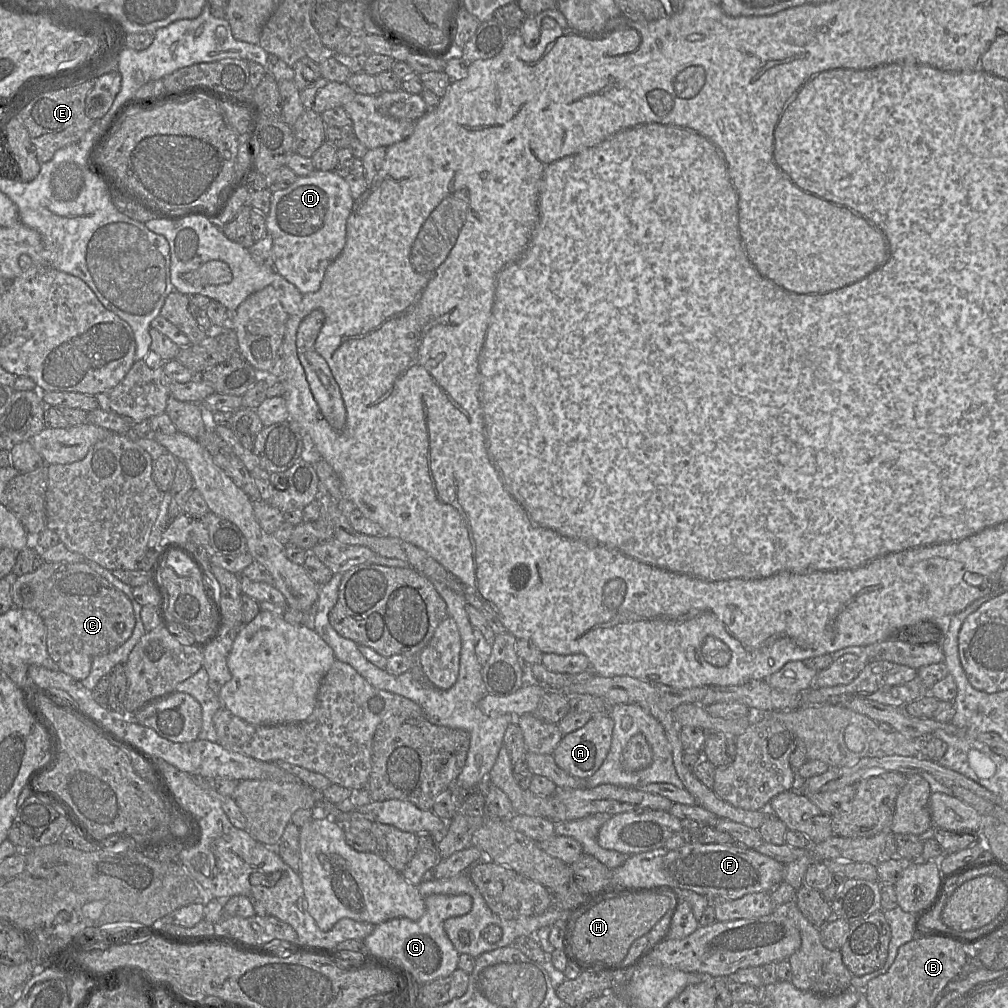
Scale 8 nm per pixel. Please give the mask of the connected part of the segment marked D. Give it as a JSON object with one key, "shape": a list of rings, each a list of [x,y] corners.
{"shape":[[[314,170],[310,175],[298,177],[288,188],[272,193],[270,211],[266,216],[267,234],[273,240],[273,267],[302,294],[320,289],[329,265],[340,255],[346,244],[346,224],[354,199],[345,179],[333,171]]]}

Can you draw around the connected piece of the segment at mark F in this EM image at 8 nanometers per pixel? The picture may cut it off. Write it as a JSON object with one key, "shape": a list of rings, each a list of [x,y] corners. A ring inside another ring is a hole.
{"shape":[[[690,842],[680,848],[669,850],[666,847],[630,855],[619,867],[612,869],[613,883],[627,886],[651,886],[667,884],[677,889],[691,890],[710,899],[724,897],[736,900],[747,894],[771,892],[784,881],[783,863],[741,845],[699,844]]]}

